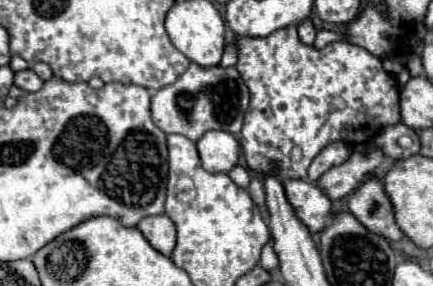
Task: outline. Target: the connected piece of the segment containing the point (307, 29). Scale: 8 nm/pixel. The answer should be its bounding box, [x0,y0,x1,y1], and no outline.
[298,20,316,44]

